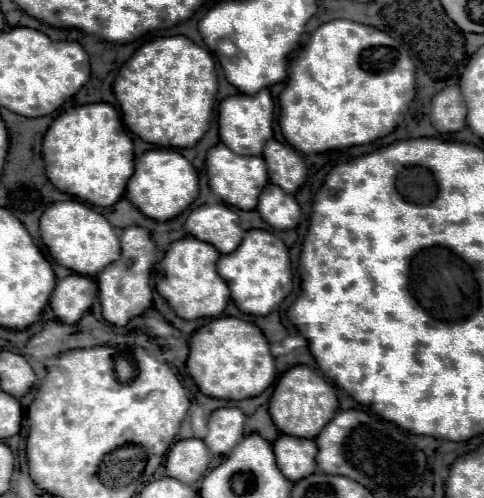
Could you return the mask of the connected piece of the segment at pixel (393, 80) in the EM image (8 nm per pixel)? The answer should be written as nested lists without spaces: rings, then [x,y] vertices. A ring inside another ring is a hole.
[[[334,19],[320,25],[312,35],[302,55],[290,63],[288,85],[280,93],[280,129],[284,139],[303,154],[342,150],[354,145],[366,145],[386,137],[404,119],[410,101],[416,95],[416,75],[410,55],[388,33],[360,25],[348,19]]]

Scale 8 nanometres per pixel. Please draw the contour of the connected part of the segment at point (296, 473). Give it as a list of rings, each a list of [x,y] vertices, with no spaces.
[[[278,435],[272,443],[276,465],[280,473],[290,481],[300,481],[316,469],[316,443],[312,439],[296,439],[290,435]]]

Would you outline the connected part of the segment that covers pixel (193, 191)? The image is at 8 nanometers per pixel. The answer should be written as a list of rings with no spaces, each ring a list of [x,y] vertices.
[[[152,149],[136,159],[136,171],[126,187],[130,199],[146,217],[168,221],[180,215],[198,197],[198,175],[190,161],[172,149]]]

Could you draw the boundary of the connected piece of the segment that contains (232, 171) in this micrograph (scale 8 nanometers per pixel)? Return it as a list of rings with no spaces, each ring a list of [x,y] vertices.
[[[218,143],[218,145],[214,145],[208,151],[208,157],[206,157],[206,173],[208,173],[210,189],[226,205],[232,205],[232,207],[244,209],[244,211],[250,211],[250,209],[256,207],[258,195],[264,189],[264,185],[268,183],[268,173],[266,173],[266,167],[264,167],[264,159],[262,157],[242,157],[242,155],[236,155],[228,147],[224,147],[224,143]]]

